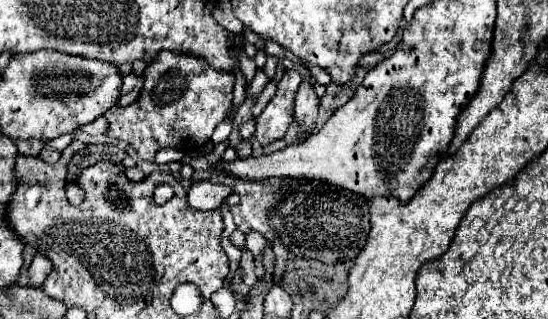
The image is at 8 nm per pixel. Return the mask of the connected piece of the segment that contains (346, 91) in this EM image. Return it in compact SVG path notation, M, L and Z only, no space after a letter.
M358 65L356 75L352 77L352 81L344 83L344 85L336 85L336 83L326 85L326 95L320 99L322 107L326 107L326 109L338 109L338 107L346 105L352 99L352 95L356 93L356 89L362 83L362 79L364 79L366 73L368 73L368 67Z

